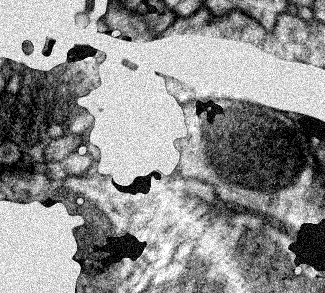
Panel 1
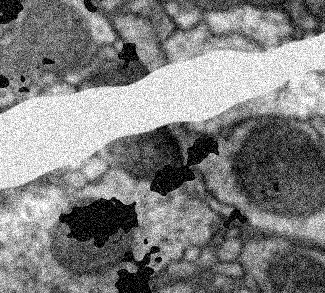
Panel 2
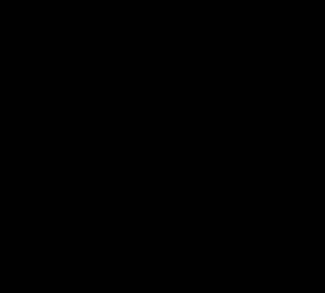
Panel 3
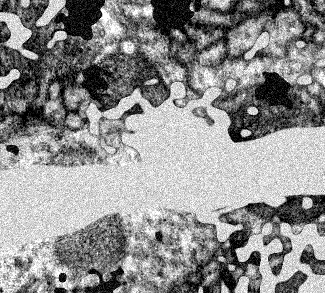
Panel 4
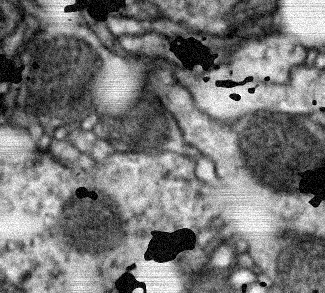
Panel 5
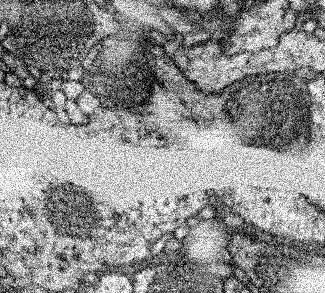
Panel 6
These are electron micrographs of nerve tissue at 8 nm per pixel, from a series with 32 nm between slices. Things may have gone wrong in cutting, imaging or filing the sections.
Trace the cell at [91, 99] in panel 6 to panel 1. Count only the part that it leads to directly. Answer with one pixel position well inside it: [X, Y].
[77, 163]

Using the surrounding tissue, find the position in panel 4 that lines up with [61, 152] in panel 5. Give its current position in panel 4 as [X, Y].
[54, 113]

